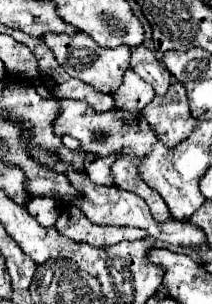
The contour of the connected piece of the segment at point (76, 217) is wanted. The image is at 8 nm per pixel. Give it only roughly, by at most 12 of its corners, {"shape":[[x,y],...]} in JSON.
{"shape":[[68,206],[54,228],[76,242],[106,248],[142,240],[142,228],[88,222],[78,206]]}

